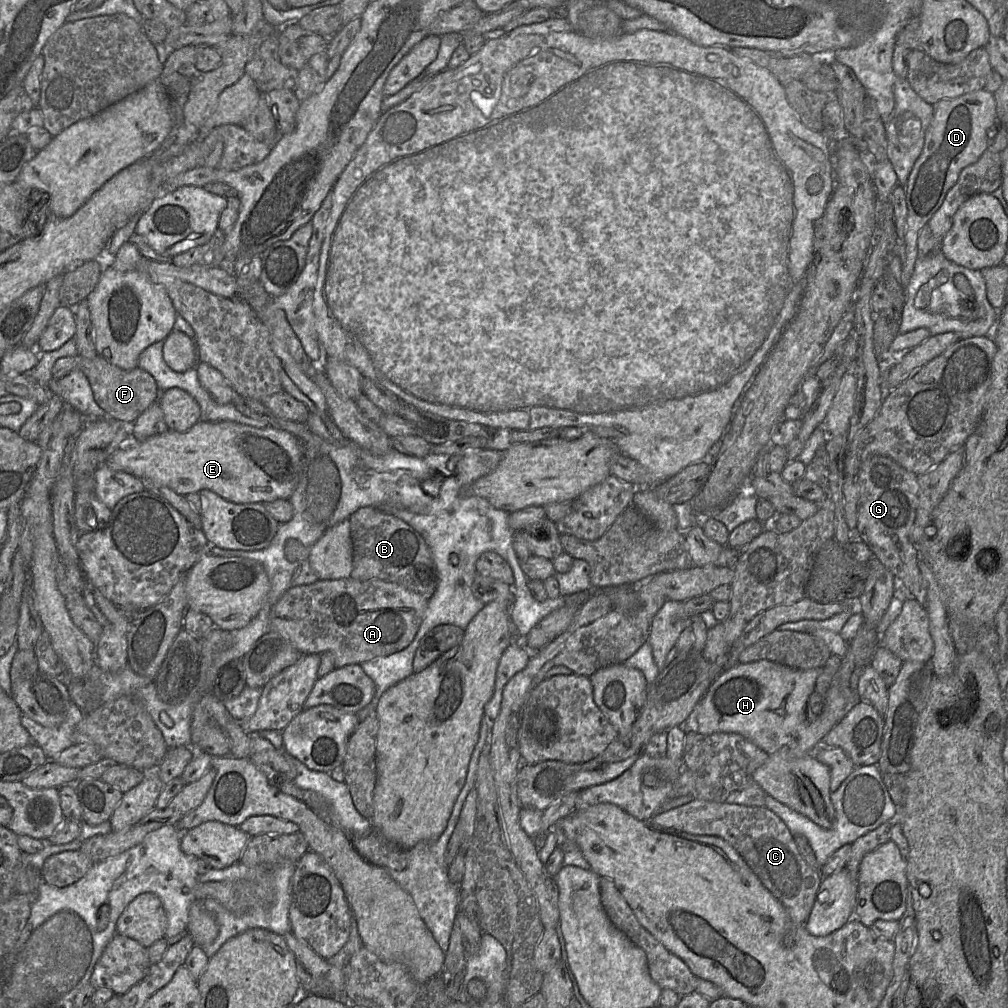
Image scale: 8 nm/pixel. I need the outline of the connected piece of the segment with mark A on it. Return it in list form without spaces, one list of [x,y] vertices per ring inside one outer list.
[[[381,579],[317,580],[309,585],[292,587],[280,597],[270,613],[269,631],[279,634],[302,655],[331,652],[335,668],[360,665],[373,658],[388,656],[405,649],[419,629],[428,601],[429,599],[399,584]]]

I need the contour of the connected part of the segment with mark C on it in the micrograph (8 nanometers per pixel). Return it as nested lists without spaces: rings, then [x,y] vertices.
[[[694,797],[689,803],[654,816],[652,823],[692,835],[721,837],[742,856],[763,885],[783,904],[794,925],[804,925],[811,914],[823,876],[807,864],[786,824],[767,807]]]

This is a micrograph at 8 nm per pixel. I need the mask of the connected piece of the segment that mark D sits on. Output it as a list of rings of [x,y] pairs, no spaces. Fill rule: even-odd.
[[[978,90],[933,105],[933,118],[926,130],[923,150],[909,175],[905,196],[907,226],[903,242],[896,245],[896,256],[901,259],[900,284],[904,290],[913,274],[918,256],[917,241],[924,225],[942,205],[948,191],[956,184],[961,171],[976,163],[988,149],[988,131],[997,122],[994,93]]]

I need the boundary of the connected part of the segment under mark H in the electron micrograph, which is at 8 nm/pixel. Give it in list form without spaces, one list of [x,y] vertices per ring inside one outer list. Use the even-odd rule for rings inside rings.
[[[769,660],[737,663],[714,679],[686,719],[688,726],[685,728],[696,727],[704,735],[737,733],[768,754],[790,753],[794,757],[814,754],[825,735],[853,707],[832,681],[820,714],[814,715],[807,710],[808,698],[821,673],[822,667],[793,669]]]

